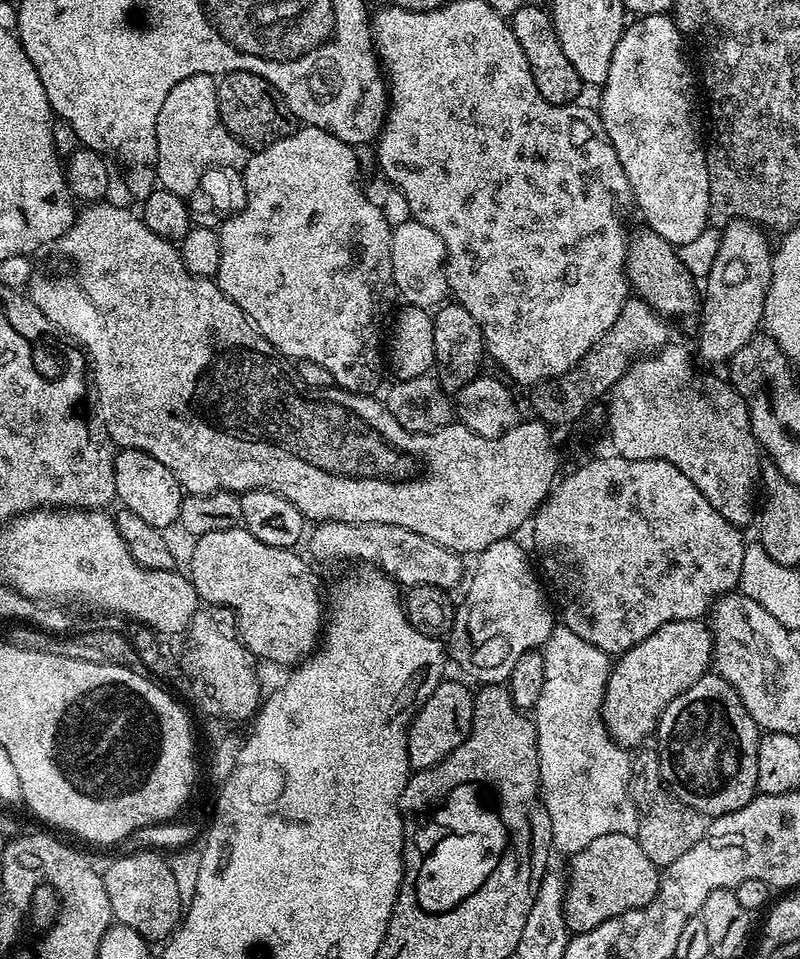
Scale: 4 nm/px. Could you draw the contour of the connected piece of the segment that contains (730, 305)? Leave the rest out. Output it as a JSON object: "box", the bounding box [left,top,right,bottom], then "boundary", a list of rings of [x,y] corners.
{"box":[698,220,774,365],"boundary":[[[731,220],[723,225],[721,232],[724,233],[716,244],[716,257],[708,272],[708,293],[703,293],[698,321],[701,358],[708,364],[723,365],[751,342],[761,327],[772,277],[774,248],[768,245],[765,229],[750,220]]]}

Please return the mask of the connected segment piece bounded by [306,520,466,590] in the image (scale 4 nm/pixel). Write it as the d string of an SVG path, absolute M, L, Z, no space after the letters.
M346 522L317 523L316 528L307 533L306 545L317 556L324 560L327 556L349 556L352 560L361 560L364 566L371 566L386 576L392 577L397 585L405 589L414 586L438 586L445 590L456 588L466 576L464 564L459 555L451 552L446 546L418 534L414 530L406 530L402 526L390 526L382 522L366 522L365 524L347 524Z

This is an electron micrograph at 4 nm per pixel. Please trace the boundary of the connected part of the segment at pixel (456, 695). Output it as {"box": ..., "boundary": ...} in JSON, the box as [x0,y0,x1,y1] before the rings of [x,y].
{"box":[408,678,474,770],"boundary":[[[445,678],[441,680],[437,688],[431,689],[421,699],[415,709],[411,724],[408,725],[408,766],[409,769],[419,770],[429,768],[438,762],[442,762],[470,734],[470,726],[474,718],[473,689],[459,684],[456,680]]]}

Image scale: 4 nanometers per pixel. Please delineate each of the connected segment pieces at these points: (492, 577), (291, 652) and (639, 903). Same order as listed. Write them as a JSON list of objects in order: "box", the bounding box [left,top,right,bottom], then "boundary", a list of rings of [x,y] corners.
[{"box":[446,537,556,685],"boundary":[[[511,537],[500,539],[477,553],[466,594],[456,607],[454,622],[446,637],[451,661],[453,658],[481,685],[507,683],[518,658],[543,647],[556,627],[553,605],[551,608],[533,559],[514,541]]]},{"box":[187,528,326,666],"boundary":[[[231,528],[230,530],[214,530],[214,534],[202,534],[195,537],[192,548],[192,561],[189,562],[187,571],[190,573],[192,585],[196,587],[196,595],[201,601],[207,602],[212,606],[229,608],[236,617],[235,629],[240,640],[248,649],[252,651],[253,657],[259,658],[261,661],[269,660],[272,664],[288,664],[287,666],[295,666],[301,660],[312,655],[317,647],[318,641],[322,636],[322,621],[326,616],[326,604],[320,601],[320,580],[312,573],[312,568],[299,556],[299,551],[291,548],[279,548],[278,546],[266,546],[262,542],[258,542],[258,538],[254,538],[254,534],[250,534],[243,528]]]},{"box":[564,834,662,933],"boundary":[[[626,834],[594,838],[590,846],[571,853],[564,890],[564,921],[569,933],[585,932],[626,910],[645,908],[658,894],[662,875],[636,840]]]}]

